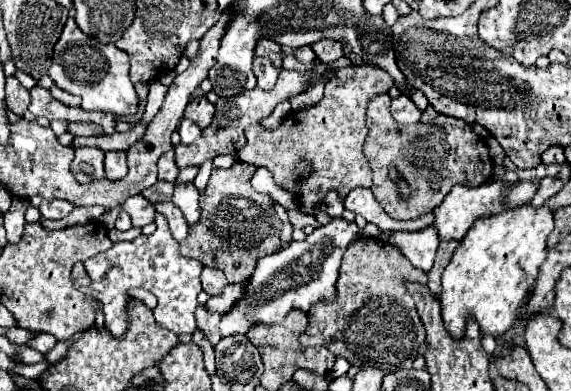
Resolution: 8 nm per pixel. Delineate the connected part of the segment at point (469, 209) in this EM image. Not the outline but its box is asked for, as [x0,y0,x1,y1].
[433,180,539,240]

